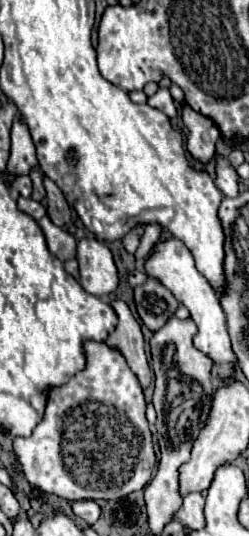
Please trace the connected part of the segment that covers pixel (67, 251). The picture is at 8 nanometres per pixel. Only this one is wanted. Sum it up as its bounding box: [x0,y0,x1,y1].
[37,216,77,262]

